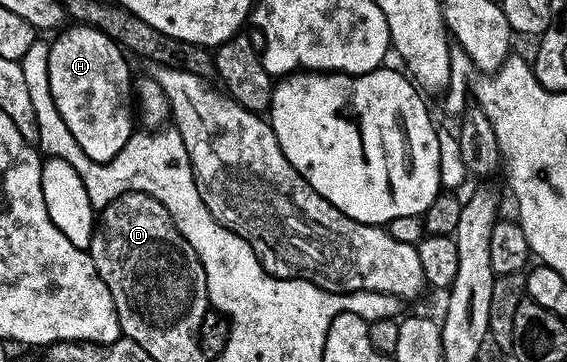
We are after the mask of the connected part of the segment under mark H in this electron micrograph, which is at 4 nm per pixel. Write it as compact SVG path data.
M67 25L50 40L51 48L47 64L49 65L49 89L53 93L53 101L57 105L57 113L61 113L61 121L69 129L73 141L81 145L87 159L95 163L107 163L129 141L133 133L133 76L131 67L127 64L128 56L124 48L114 39L92 27L82 25Z

